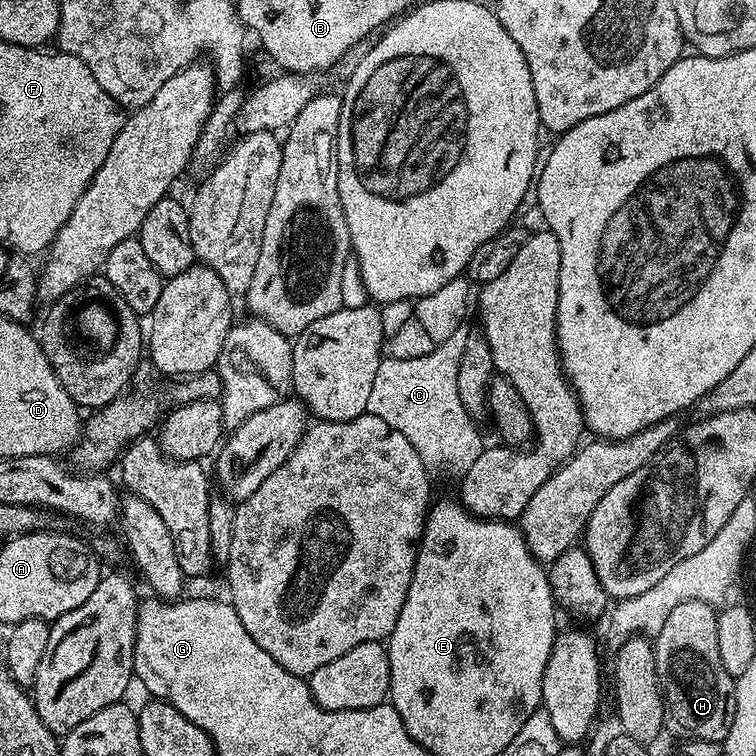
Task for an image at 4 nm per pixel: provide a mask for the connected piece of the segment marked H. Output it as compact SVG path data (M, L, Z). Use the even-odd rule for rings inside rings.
M706 601L681 602L663 623L660 633L654 637L656 669L660 679L660 692L664 696L664 726L674 735L686 740L718 740L723 742L732 725L736 705L736 681L726 674L722 658L718 658L717 609Z

